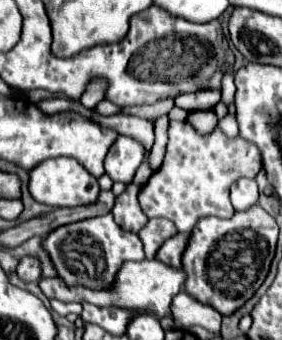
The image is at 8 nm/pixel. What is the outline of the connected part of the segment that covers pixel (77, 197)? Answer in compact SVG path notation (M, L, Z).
M51 158L51 160L45 160L39 166L35 166L31 170L29 190L37 202L49 204L55 208L91 204L91 202L95 202L95 198L101 192L97 178L91 176L75 158Z

